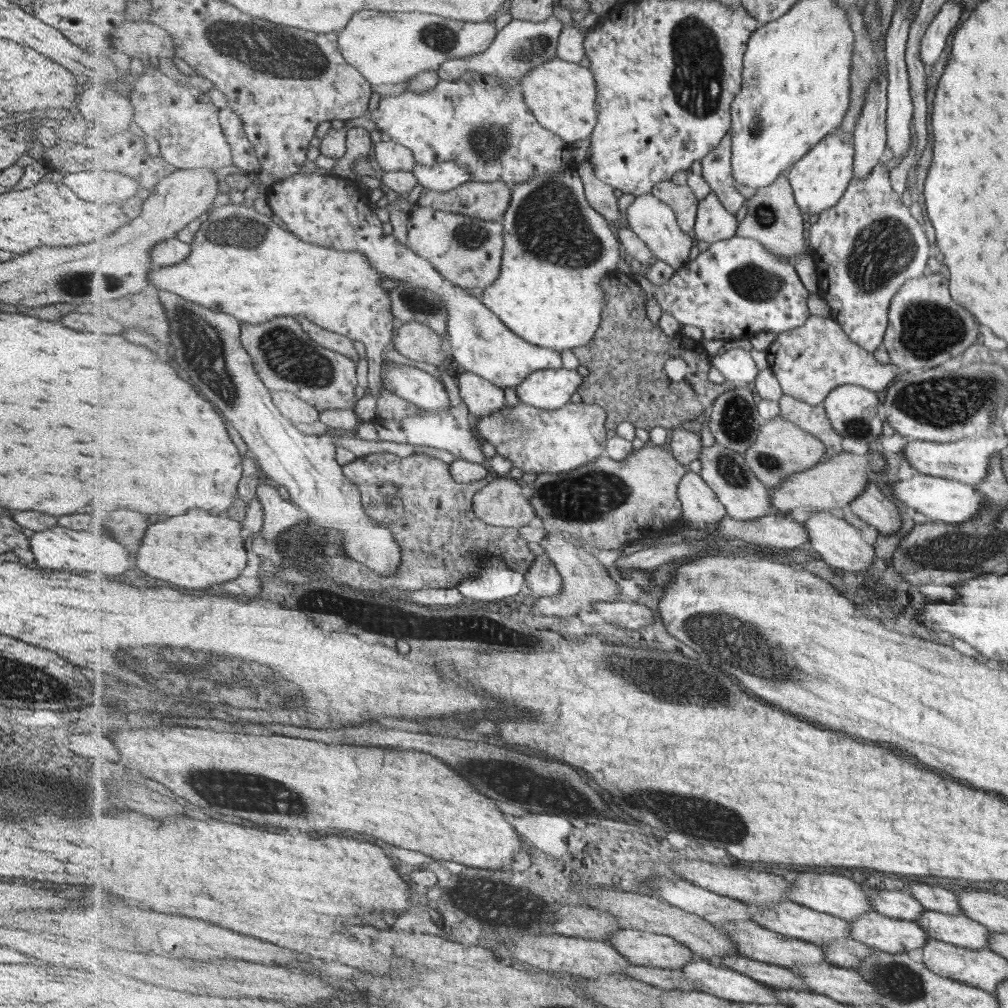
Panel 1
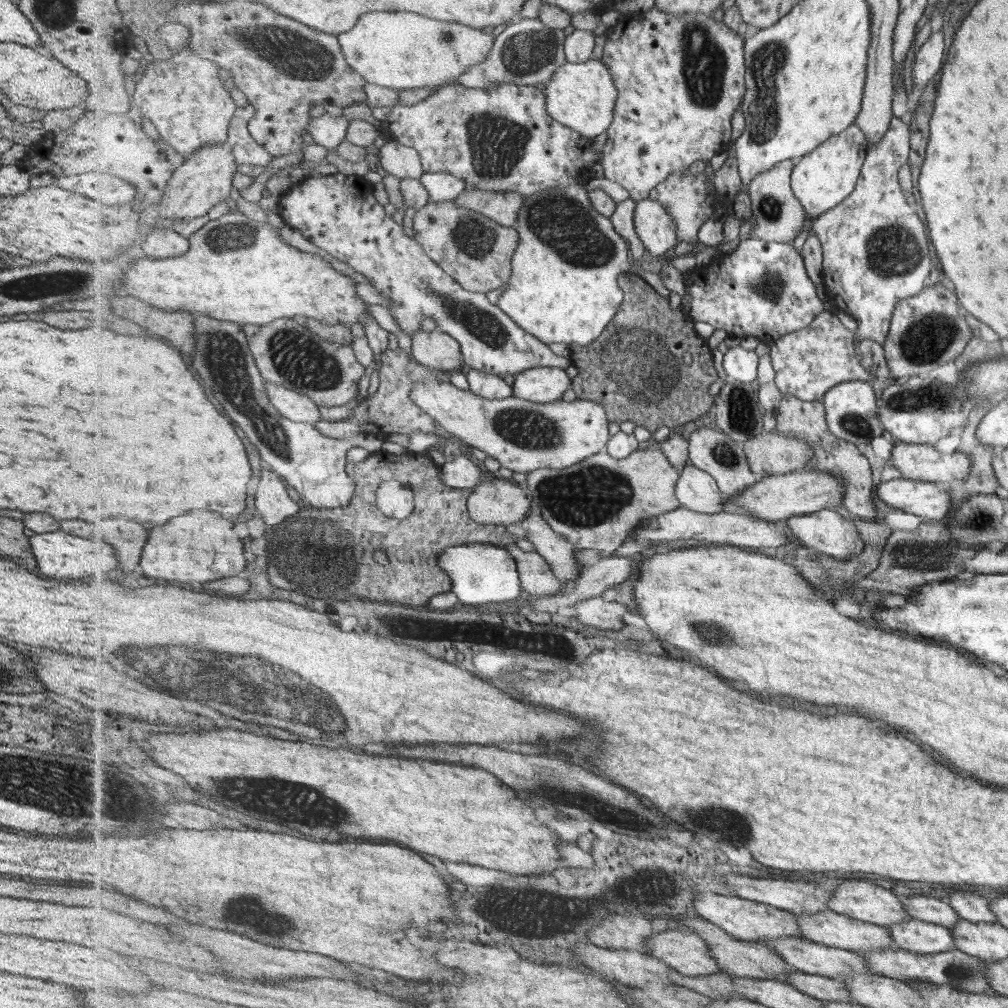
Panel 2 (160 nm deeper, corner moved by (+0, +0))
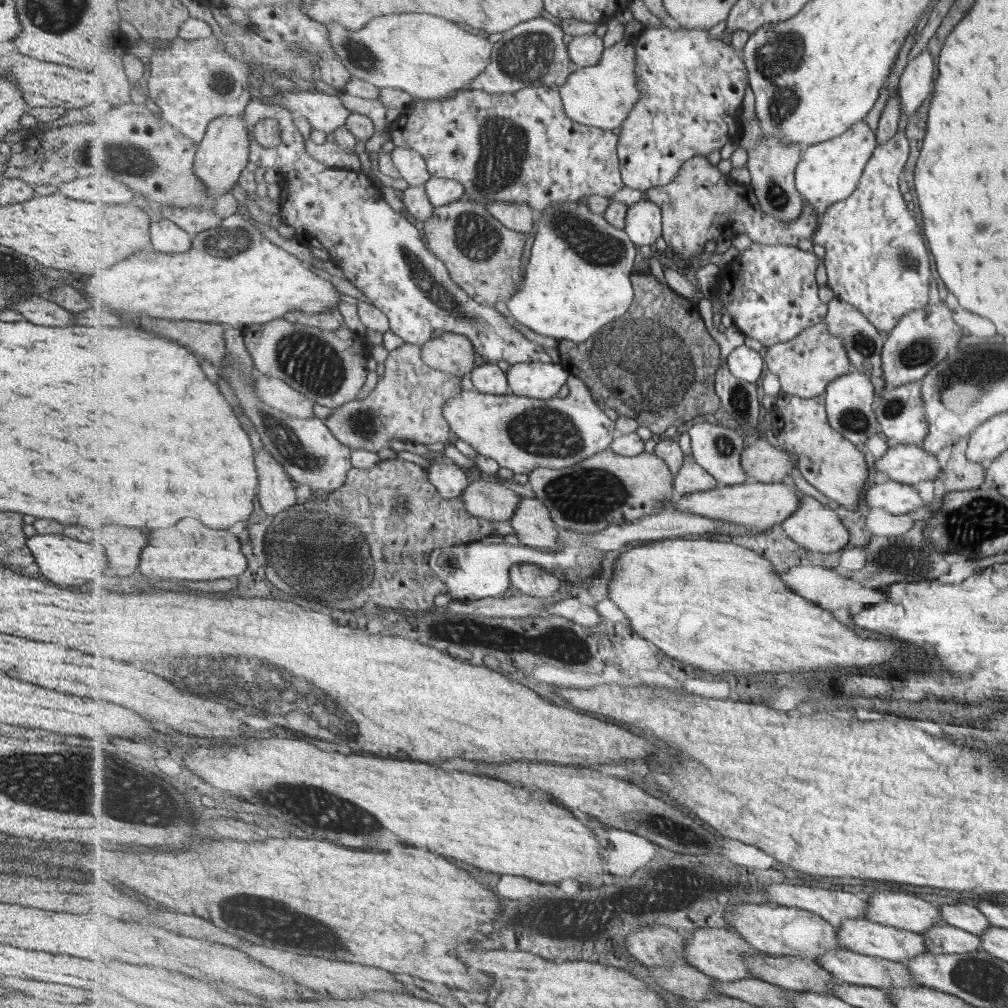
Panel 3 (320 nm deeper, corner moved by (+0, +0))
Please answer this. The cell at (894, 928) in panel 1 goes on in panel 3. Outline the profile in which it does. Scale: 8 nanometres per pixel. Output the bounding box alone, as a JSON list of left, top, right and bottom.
[922,923,980,954]

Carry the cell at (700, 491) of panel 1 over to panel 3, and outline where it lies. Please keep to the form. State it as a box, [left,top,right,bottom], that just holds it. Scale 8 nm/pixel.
[673,453,719,500]

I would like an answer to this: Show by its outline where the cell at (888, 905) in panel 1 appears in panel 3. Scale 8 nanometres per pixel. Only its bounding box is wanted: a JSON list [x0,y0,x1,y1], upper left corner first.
[938,903,989,934]

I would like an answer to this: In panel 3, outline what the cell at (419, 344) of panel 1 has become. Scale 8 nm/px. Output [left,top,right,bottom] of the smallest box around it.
[422,332,476,377]

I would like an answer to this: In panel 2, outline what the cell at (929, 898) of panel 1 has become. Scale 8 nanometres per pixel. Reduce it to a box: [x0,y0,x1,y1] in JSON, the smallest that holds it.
[946,889,996,923]

